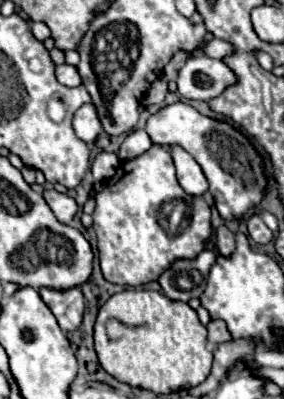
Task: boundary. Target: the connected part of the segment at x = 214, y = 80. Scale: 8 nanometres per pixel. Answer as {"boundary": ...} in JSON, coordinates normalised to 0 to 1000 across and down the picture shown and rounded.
{"boundary":[[[676,138],[627,183],[627,233],[655,248],[732,253],[782,233],[796,213],[824,208],[824,183],[768,148],[725,138]]]}

